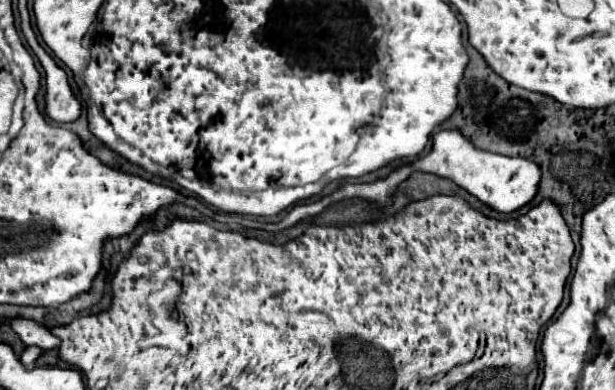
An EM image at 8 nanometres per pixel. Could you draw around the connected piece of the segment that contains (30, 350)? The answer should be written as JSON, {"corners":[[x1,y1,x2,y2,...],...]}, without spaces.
{"corners":[[26,347,26,349,22,351,22,355,20,355,20,361,26,363,26,367,34,367,36,359,38,359,42,353,44,353,44,351,42,351,40,347]]}

